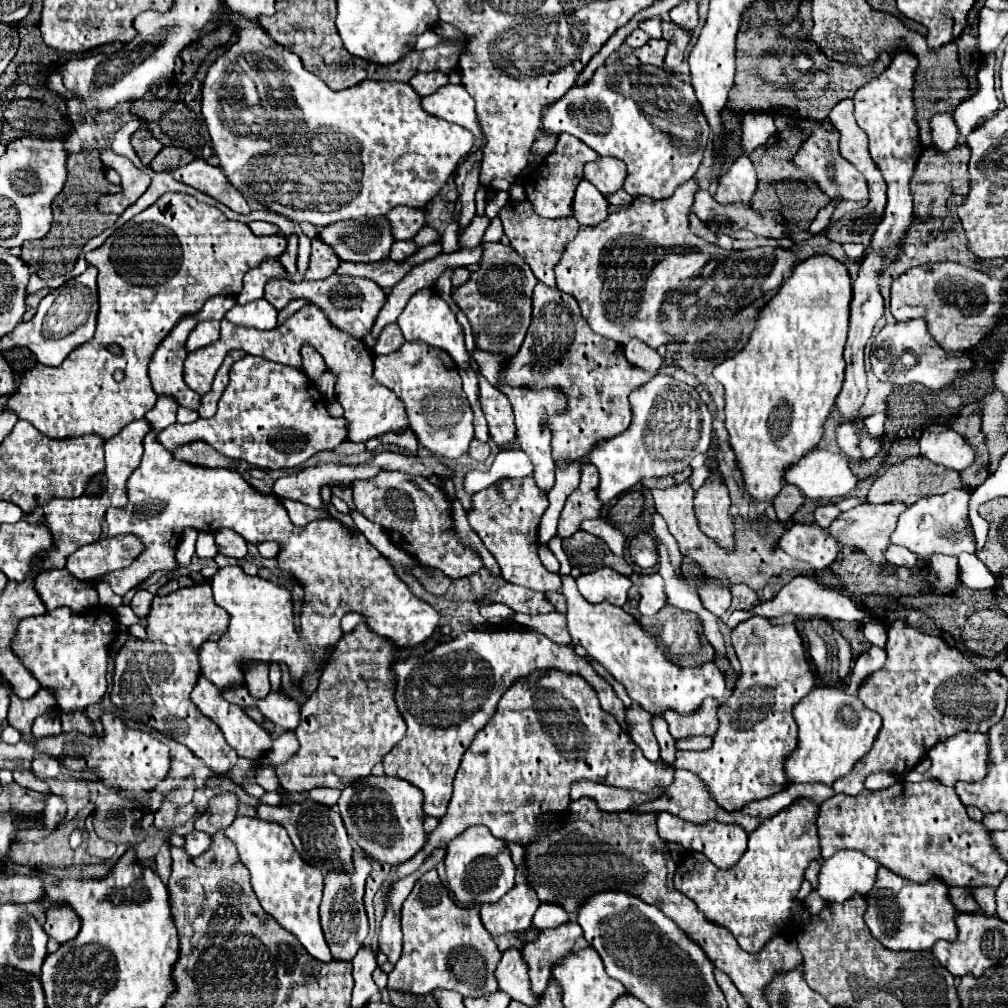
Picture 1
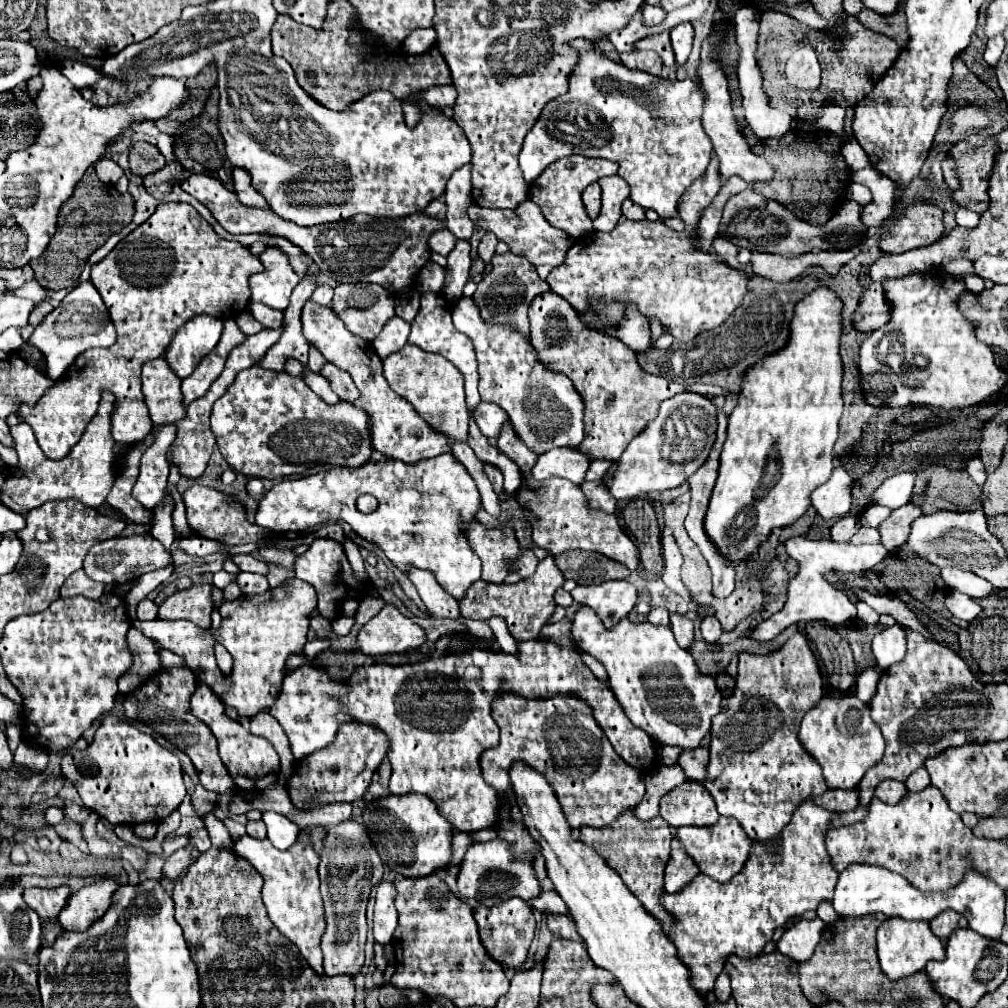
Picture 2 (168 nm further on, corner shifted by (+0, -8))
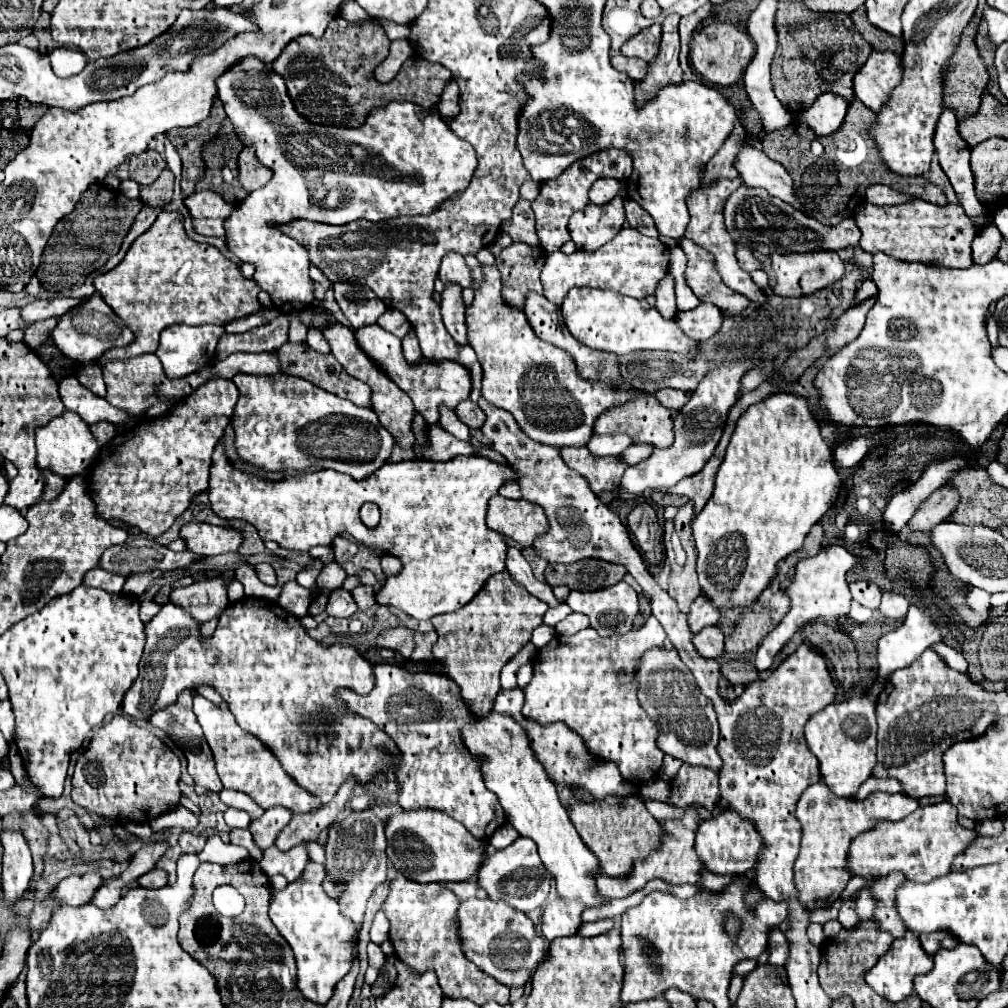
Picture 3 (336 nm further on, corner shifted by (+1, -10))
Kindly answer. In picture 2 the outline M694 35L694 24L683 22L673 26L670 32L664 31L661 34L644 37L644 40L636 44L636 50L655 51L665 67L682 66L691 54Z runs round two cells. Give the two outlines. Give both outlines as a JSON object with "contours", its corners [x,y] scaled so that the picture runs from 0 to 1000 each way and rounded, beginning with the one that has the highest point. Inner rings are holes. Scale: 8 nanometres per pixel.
{"contours":[[[[678,22],[675,25],[668,26],[665,30],[666,46],[669,49],[672,66],[682,62],[687,51],[688,35],[688,24],[687,22]]],[[[663,31],[639,37],[639,40],[633,41],[631,44],[631,50],[648,50],[656,57],[658,65],[672,65],[669,49],[666,46],[665,32]]]]}

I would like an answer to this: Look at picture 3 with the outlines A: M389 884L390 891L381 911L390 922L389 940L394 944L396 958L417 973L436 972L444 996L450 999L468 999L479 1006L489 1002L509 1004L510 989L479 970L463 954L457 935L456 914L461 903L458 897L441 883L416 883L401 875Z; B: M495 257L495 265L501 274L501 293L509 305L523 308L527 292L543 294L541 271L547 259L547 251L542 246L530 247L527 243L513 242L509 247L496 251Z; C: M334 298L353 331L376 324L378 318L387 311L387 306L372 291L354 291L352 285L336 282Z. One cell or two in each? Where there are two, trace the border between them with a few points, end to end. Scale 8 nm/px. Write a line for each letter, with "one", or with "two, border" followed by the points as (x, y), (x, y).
A: one
B: one
C: one

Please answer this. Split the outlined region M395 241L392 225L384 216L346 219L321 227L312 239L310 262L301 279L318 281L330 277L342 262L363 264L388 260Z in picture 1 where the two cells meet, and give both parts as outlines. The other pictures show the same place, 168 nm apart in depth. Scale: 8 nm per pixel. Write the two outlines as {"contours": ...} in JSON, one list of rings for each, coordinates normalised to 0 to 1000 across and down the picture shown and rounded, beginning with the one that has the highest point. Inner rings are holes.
{"contours":[[[[381,214],[343,217],[318,225],[314,236],[332,248],[338,260],[360,262],[385,258],[388,244],[393,239],[389,231],[389,223]]],[[[313,234],[310,237],[308,260],[305,269],[301,272],[302,279],[315,279],[327,275],[335,268],[339,261],[332,253],[328,244],[322,243]]]]}

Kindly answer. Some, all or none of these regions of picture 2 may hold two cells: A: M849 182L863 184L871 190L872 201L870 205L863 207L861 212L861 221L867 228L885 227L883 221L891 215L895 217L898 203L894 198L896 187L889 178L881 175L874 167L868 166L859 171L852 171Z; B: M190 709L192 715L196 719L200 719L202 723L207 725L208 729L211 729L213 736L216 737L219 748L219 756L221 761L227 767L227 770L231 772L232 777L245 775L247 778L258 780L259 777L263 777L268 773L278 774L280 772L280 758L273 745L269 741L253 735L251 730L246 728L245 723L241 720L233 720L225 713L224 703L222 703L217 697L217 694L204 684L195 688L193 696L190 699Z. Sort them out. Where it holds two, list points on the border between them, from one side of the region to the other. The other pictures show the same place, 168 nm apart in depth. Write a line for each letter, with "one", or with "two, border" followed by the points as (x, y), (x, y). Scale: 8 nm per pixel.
A: one
B: one

